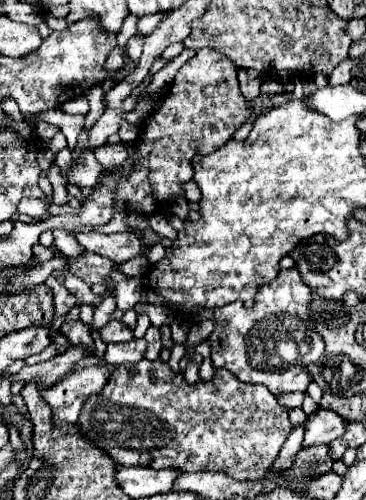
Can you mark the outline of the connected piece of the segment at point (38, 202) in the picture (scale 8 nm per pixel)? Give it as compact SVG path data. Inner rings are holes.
M52 197L50 199L22 199L18 203L18 213L28 211L28 217L44 217L50 205L52 205Z

